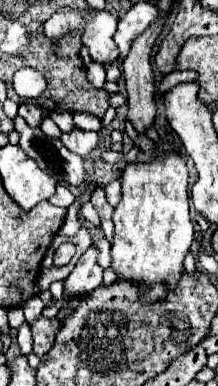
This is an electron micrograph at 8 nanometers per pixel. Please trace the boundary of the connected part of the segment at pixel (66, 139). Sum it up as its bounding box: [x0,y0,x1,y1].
[62,128,98,158]

